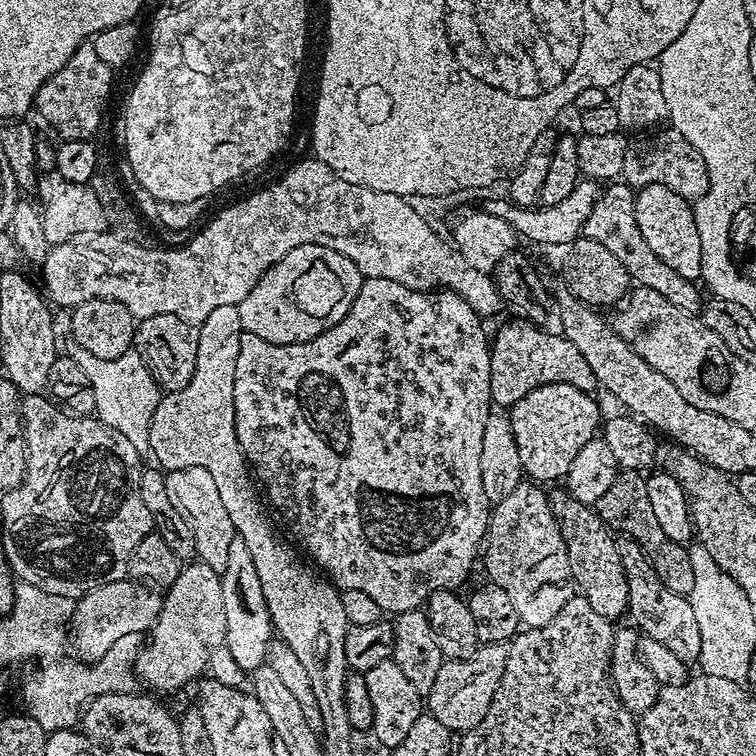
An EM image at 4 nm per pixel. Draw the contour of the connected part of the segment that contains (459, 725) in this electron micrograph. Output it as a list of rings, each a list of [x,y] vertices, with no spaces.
[[[481,644],[470,658],[445,660],[438,670],[438,678],[434,678],[434,686],[426,694],[427,715],[438,718],[453,734],[463,734],[478,726],[494,698],[494,690],[498,690],[507,657],[505,645]]]

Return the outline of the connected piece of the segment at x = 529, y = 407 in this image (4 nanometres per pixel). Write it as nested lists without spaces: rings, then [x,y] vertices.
[[[547,384],[538,390],[530,390],[526,398],[512,405],[510,419],[512,421],[512,433],[514,442],[518,444],[518,458],[523,475],[532,482],[545,482],[544,480],[556,480],[567,477],[574,458],[578,458],[578,450],[586,446],[597,435],[602,424],[600,408],[596,405],[595,395],[574,390],[574,386],[565,384]]]

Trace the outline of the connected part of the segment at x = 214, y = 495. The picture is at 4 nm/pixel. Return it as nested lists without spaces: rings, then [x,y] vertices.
[[[187,468],[168,472],[164,481],[170,506],[178,510],[182,522],[186,522],[186,526],[190,526],[190,534],[194,534],[196,560],[210,566],[211,570],[224,572],[226,558],[230,554],[230,542],[237,539],[237,535],[230,522],[230,514],[226,514],[226,506],[222,506],[214,478],[210,478],[209,472],[201,468]]]

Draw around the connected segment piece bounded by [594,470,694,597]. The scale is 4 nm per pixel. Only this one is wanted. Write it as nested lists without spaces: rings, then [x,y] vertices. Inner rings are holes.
[[[617,471],[614,482],[610,482],[606,494],[598,498],[594,507],[613,533],[638,542],[654,570],[658,570],[658,578],[662,578],[662,586],[666,586],[666,590],[674,590],[674,594],[679,596],[690,596],[694,587],[694,569],[690,566],[688,549],[683,544],[673,542],[663,532],[658,517],[654,514],[650,494],[646,490],[646,479],[639,471]]]

